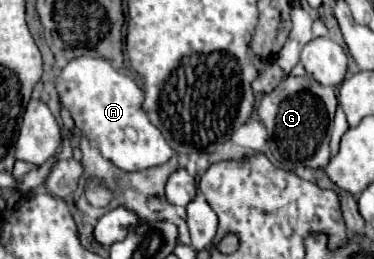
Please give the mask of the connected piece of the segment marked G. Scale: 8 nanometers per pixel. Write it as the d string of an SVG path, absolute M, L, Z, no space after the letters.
M288 75L272 93L262 97L258 115L268 131L268 147L282 169L294 169L300 163L312 169L324 169L328 165L334 111L334 87L324 87L310 77Z

